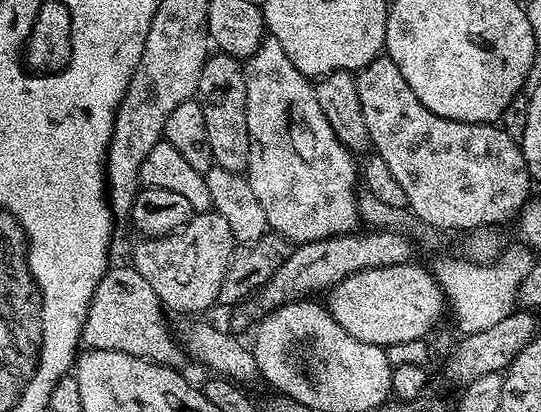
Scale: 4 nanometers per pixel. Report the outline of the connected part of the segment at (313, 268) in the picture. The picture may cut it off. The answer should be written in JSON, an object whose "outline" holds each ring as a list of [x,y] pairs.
{"outline":[[[376,229],[363,231],[294,246],[287,261],[283,261],[283,265],[279,265],[275,274],[262,285],[260,291],[256,292],[252,300],[254,309],[268,313],[283,303],[314,296],[311,294],[315,291],[328,292],[338,283],[342,283],[348,275],[360,275],[367,269],[407,263],[414,258],[414,244],[406,236],[394,231]]]}

